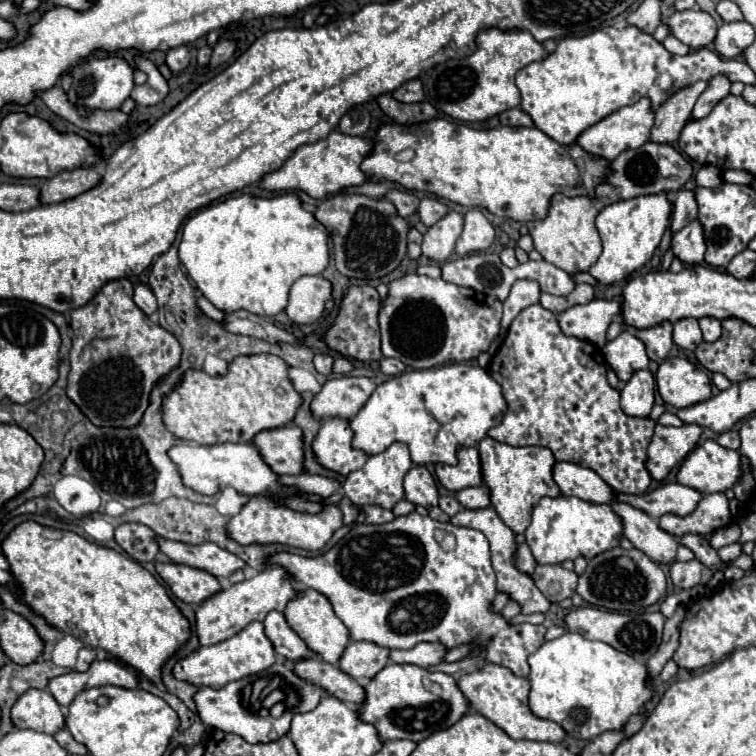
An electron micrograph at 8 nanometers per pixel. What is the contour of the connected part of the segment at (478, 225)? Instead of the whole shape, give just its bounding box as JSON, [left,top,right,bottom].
[455,209,495,255]

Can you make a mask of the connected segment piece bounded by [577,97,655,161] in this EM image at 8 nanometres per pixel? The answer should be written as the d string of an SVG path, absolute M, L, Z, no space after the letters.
M647 97L639 99L635 105L629 105L629 107L621 107L619 111L607 115L605 119L601 119L599 123L595 123L593 127L589 127L587 131L583 131L577 139L577 143L593 153L593 155L601 155L609 161L613 161L615 157L619 157L623 151L627 149L637 149L641 147L643 143L647 143L649 139L649 131L653 127L653 119L655 119L655 113L651 109L651 101Z

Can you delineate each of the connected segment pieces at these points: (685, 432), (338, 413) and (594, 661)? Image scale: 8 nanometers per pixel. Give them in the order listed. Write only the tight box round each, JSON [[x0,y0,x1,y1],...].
[[645,423,701,481],[311,377,377,419],[529,633,655,739]]

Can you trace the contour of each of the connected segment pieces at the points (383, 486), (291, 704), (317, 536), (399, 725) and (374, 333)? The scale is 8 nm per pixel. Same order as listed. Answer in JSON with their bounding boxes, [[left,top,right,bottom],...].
[[343,443,411,509],[195,659,325,743],[227,495,343,551],[359,663,471,743],[323,285,383,361]]

